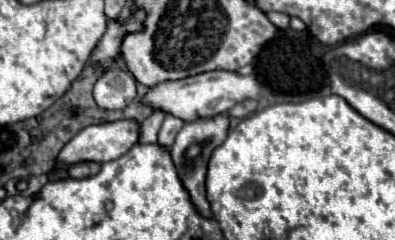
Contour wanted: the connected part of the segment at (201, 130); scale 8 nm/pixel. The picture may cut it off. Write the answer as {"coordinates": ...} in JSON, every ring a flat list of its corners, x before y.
{"coordinates":[[216,115,212,119,198,119,198,121,192,121,192,123,186,123,182,127,182,131,178,131,176,135,176,141,174,145,170,147,170,157,178,169,178,177,184,185,184,189,188,191,190,195,190,201,192,205,196,207,196,211,202,215,202,217,208,217,212,219,212,211,210,211,210,203,206,199,206,189,204,189,204,181,206,181,206,165,208,165,208,159,212,155,212,151,224,143,226,135,228,135,228,123,230,123,230,117,228,115]]}

